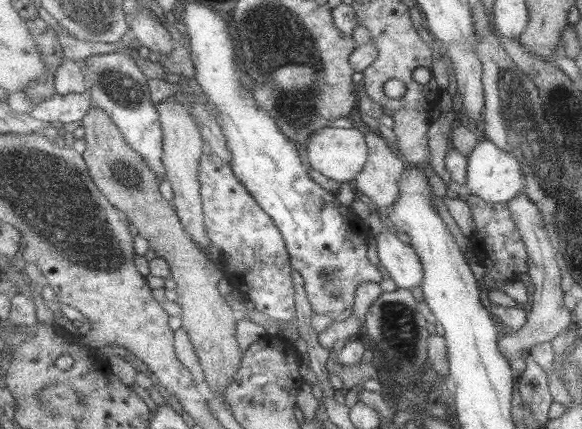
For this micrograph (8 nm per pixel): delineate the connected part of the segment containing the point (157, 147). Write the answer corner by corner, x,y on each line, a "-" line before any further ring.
124,52
93,55
83,65
85,77
88,79
89,89
93,95
93,107
101,107
111,115
120,132
124,133
130,147
139,151
148,167
163,178
159,185
160,189
163,196
174,204
175,188
167,176
167,167
163,162
164,131
157,105
154,105
150,95
150,78
142,71
137,61

